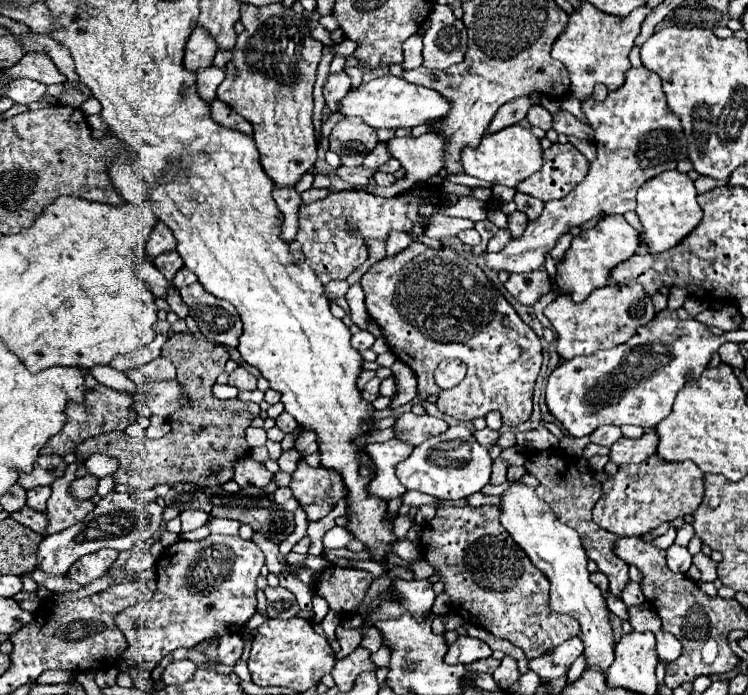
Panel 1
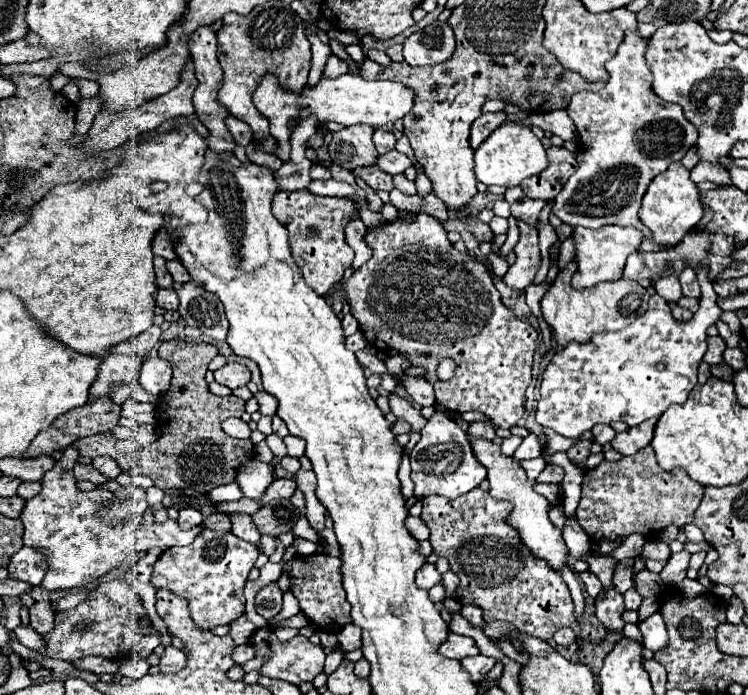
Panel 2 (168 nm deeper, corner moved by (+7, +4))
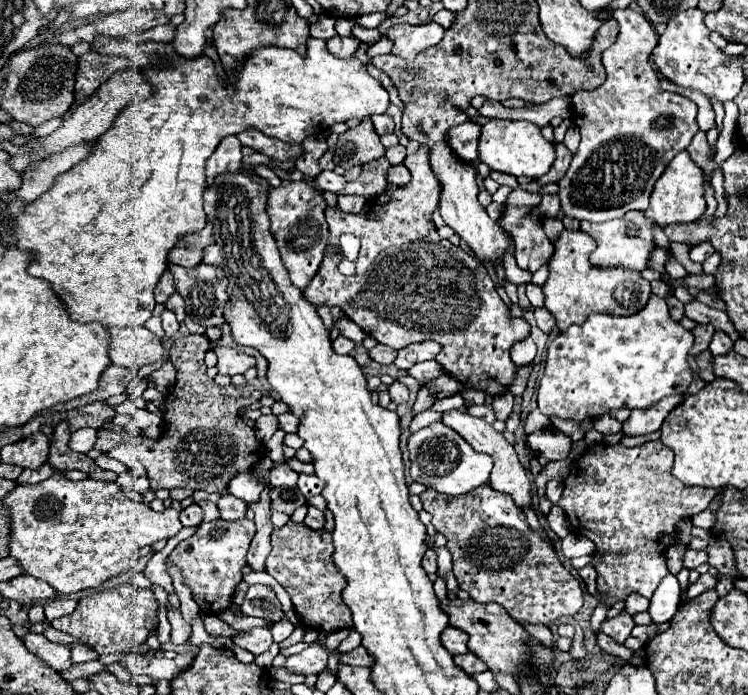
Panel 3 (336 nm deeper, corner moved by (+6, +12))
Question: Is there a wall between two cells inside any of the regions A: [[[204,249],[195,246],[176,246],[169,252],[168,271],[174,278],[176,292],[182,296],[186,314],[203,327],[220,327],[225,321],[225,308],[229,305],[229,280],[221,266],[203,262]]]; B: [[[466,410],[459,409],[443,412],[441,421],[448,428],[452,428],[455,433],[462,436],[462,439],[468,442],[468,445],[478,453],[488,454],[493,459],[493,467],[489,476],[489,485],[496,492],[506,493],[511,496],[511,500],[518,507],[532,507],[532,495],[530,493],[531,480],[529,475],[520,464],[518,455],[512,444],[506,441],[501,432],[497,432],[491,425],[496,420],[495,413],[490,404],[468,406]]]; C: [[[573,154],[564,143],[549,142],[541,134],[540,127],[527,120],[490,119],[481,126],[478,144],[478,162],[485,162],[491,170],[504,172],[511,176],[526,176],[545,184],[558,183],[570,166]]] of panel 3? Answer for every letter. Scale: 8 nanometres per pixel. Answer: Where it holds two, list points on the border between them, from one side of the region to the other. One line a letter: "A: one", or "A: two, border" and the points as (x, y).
A: two, border (202, 260), (191, 267), (169, 263)
B: two, border (466, 411), (476, 417), (481, 417), (490, 425)
C: two, border (555, 143), (555, 159), (553, 163), (546, 173), (535, 179)

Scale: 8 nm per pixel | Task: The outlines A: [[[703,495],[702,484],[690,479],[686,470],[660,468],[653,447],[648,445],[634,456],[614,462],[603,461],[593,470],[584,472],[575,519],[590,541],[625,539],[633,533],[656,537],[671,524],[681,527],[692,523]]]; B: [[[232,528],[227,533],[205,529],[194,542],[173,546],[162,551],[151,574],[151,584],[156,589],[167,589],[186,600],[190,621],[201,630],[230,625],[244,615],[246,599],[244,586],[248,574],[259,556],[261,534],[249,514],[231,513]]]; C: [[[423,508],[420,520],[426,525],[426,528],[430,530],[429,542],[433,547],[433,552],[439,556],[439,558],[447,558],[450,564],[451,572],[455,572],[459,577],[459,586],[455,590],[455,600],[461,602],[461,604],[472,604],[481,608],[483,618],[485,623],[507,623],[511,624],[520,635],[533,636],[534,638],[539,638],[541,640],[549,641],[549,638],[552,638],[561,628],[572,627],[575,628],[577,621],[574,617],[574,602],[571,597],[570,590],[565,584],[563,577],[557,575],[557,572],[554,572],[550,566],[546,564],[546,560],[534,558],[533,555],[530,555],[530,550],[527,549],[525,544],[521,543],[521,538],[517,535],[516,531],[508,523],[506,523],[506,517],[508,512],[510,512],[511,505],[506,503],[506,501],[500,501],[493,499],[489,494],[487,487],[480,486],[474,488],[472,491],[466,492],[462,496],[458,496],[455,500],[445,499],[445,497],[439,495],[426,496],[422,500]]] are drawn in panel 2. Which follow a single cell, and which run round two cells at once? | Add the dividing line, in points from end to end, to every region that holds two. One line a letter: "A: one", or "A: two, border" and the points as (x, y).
A: one
B: two, border (229, 531), (253, 543), (258, 548)
C: one

